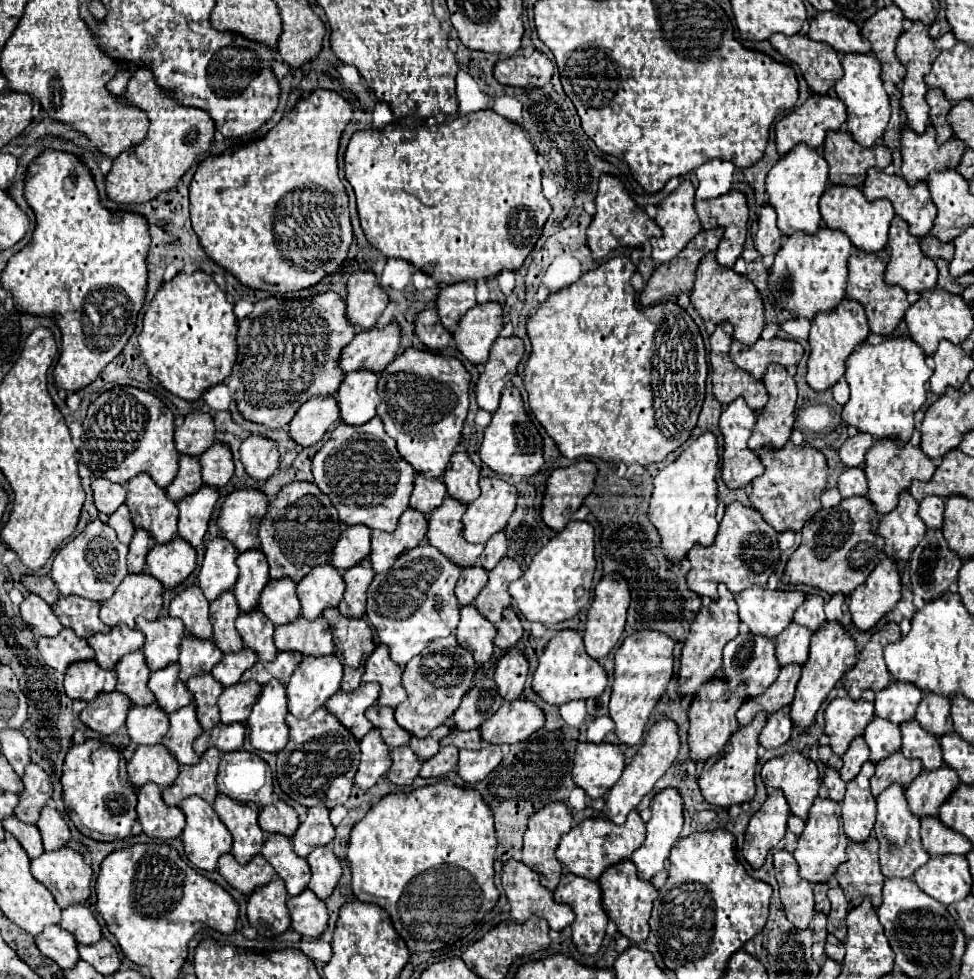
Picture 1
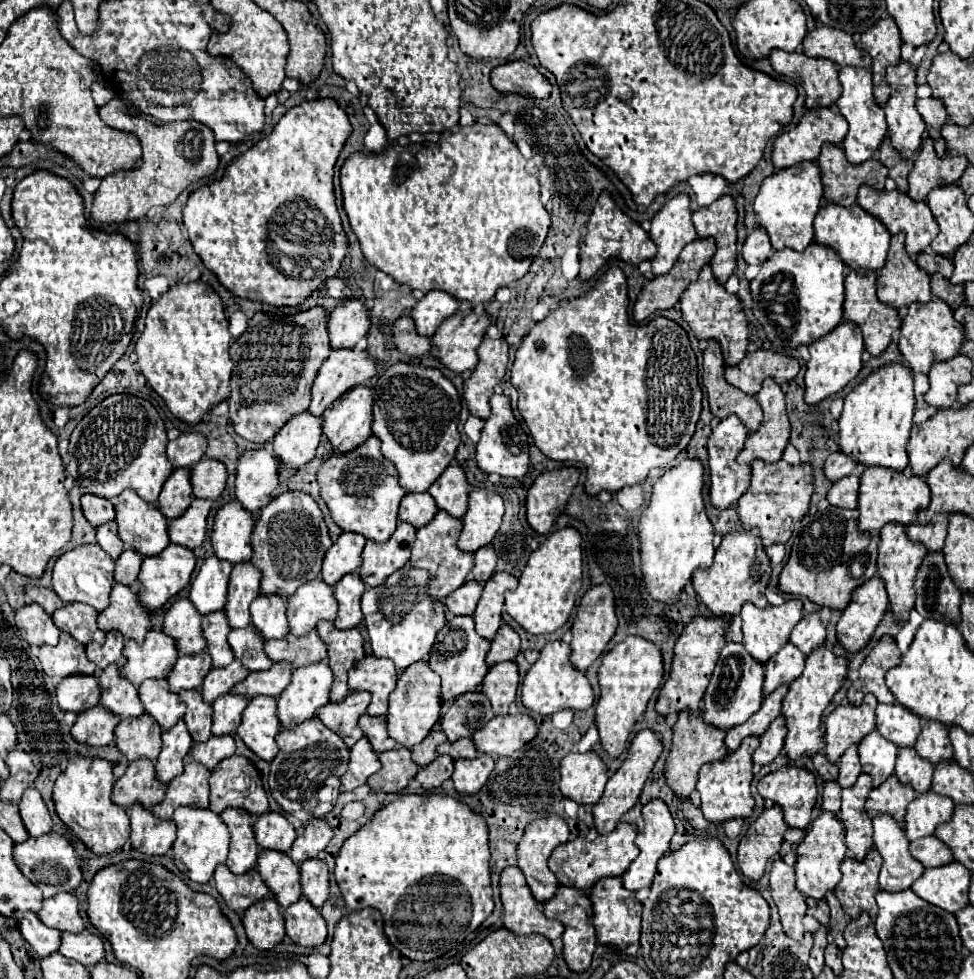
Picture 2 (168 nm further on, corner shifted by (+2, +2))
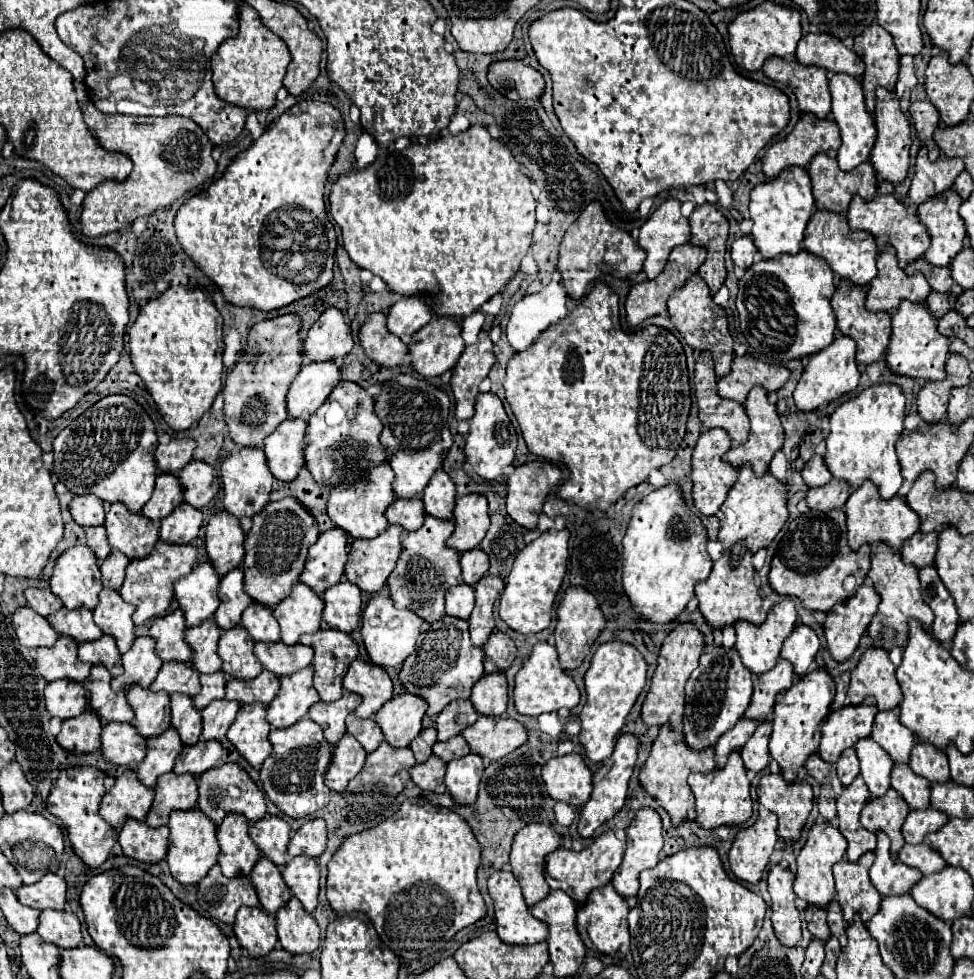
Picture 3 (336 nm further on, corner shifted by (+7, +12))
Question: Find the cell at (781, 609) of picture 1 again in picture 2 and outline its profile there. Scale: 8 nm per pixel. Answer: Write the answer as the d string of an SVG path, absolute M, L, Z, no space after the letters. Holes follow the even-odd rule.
M798 598L786 600L782 606L766 608L744 604L740 618L746 650L764 664L788 640L792 628L802 616L802 602Z

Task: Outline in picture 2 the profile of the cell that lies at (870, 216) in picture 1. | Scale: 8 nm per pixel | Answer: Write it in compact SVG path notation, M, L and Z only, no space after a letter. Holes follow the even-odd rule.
M826 202L818 210L818 216L814 220L814 240L818 244L834 248L850 268L880 270L886 262L890 238L892 238L890 232L886 232L886 228L882 228L882 224L878 224L878 220L874 220L874 216L870 216L868 212L862 212L862 208L858 208L858 204L854 204L850 208L840 208L840 204Z

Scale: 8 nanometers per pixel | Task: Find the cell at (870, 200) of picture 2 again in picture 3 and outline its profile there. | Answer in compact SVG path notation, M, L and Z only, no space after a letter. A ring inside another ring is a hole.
M893 194L877 196L877 198L871 200L871 202L865 202L865 200L861 200L859 196L855 196L855 198L851 200L849 212L847 212L847 220L849 220L851 230L863 230L863 232L873 234L879 252L883 252L885 246L891 244L891 246L897 250L897 260L899 260L899 264L901 264L903 268L905 268L909 262L915 262L917 258L921 258L921 256L927 252L929 242L931 242L931 240L929 240L929 234L927 234L927 230L925 230L925 226L919 222L919 218L917 218L915 214L909 214L909 212L905 210L905 206L893 198Z

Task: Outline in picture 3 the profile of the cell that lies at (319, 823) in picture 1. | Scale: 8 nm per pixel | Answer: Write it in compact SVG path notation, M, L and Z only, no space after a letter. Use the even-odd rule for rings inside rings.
M309 820L305 822L291 838L289 842L289 854L291 856L309 856L317 858L325 852L327 846L327 830L325 830L325 820Z

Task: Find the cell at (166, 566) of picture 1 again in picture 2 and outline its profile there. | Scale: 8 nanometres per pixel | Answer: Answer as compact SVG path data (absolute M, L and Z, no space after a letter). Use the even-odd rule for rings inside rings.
M170 544L158 556L146 556L138 574L140 600L148 612L162 608L170 598L184 590L196 568L192 550Z

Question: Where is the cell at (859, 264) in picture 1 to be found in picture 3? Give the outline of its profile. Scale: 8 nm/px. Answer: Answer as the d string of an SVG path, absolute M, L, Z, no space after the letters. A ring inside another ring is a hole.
M839 282L837 290L831 298L831 306L833 306L833 312L837 316L839 332L853 338L857 344L857 352L855 352L857 364L877 362L885 354L885 348L889 344L889 336L891 336L891 316L887 312L875 312L875 314L867 312L865 310L865 294L867 292L861 286L849 286L845 282Z

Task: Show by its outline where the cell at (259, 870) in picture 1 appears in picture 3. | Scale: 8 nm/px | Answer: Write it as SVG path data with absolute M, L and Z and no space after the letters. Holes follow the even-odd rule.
M217 864L199 882L197 902L207 918L221 920L225 924L235 922L235 914L241 906L259 906L259 898L251 880L225 878Z

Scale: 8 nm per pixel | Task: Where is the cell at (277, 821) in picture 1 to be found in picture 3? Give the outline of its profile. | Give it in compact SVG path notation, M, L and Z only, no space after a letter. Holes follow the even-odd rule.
M267 816L249 828L249 836L261 850L261 856L269 858L279 868L285 866L285 852L291 838L291 826L285 820Z

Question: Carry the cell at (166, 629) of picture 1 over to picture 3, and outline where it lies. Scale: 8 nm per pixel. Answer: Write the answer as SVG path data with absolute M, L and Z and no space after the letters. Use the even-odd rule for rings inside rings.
M149 636L137 638L129 648L129 652L121 656L121 662L123 662L125 674L111 680L111 686L115 692L127 692L127 688L135 684L141 688L149 688L163 664L161 658L157 658L155 654L155 644Z

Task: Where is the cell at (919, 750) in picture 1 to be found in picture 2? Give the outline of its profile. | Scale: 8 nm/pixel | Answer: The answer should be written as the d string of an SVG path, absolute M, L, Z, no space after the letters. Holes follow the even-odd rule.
M900 748L896 758L896 776L900 782L910 782L918 794L930 790L934 764L922 760L914 748Z

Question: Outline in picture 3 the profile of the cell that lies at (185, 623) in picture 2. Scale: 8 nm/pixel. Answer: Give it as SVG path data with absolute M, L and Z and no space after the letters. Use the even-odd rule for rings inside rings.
M175 610L161 620L153 620L149 632L149 638L155 640L157 656L163 662L189 662L193 650L185 642L185 618L181 610Z

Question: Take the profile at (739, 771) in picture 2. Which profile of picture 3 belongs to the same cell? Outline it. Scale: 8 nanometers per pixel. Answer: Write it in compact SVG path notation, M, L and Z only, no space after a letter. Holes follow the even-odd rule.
M733 752L725 764L725 768L715 768L711 774L691 774L689 786L695 796L695 812L697 824L705 830L713 830L717 826L741 826L751 818L751 796L749 796L749 780L743 768L739 752Z

